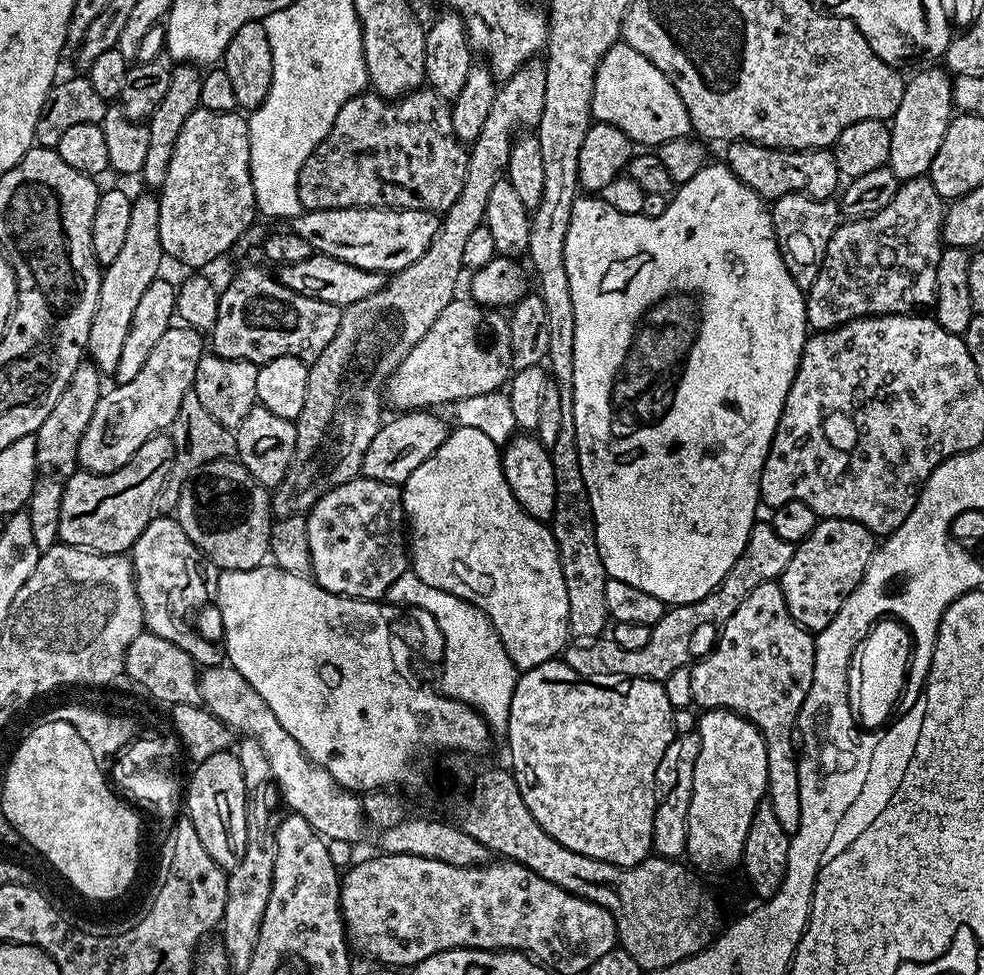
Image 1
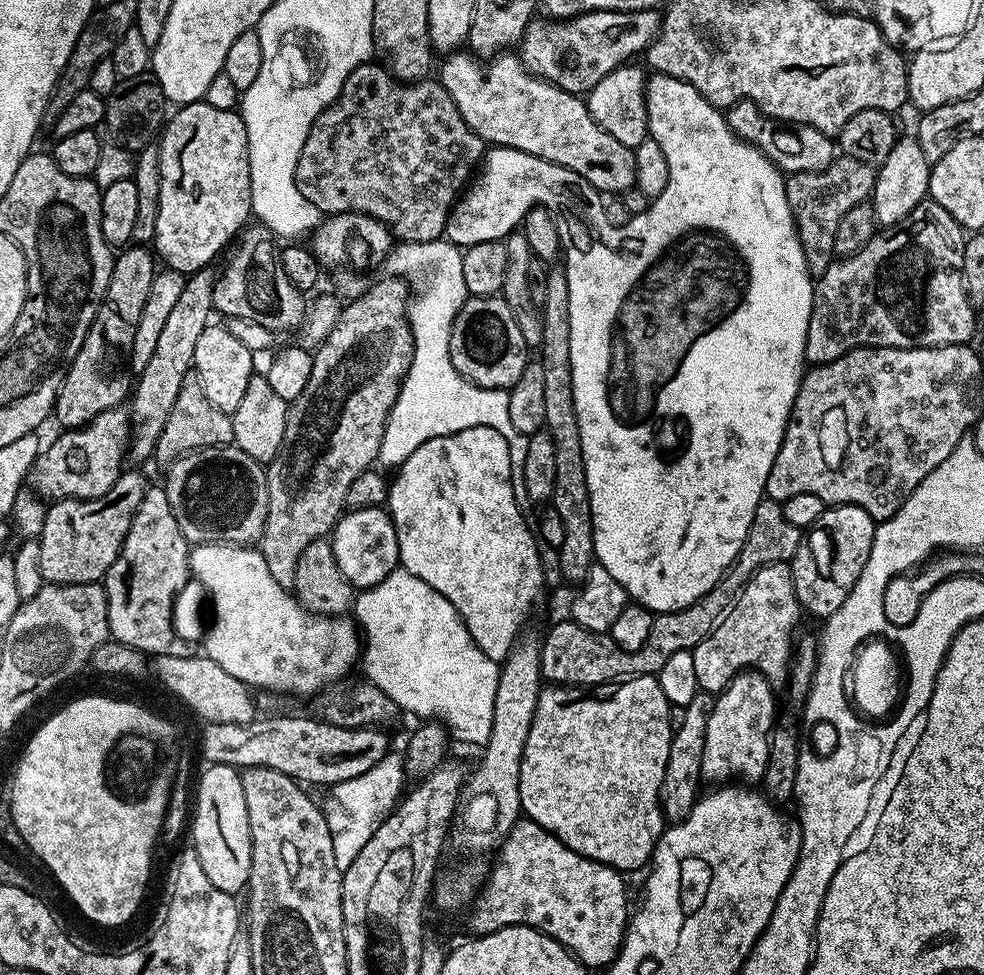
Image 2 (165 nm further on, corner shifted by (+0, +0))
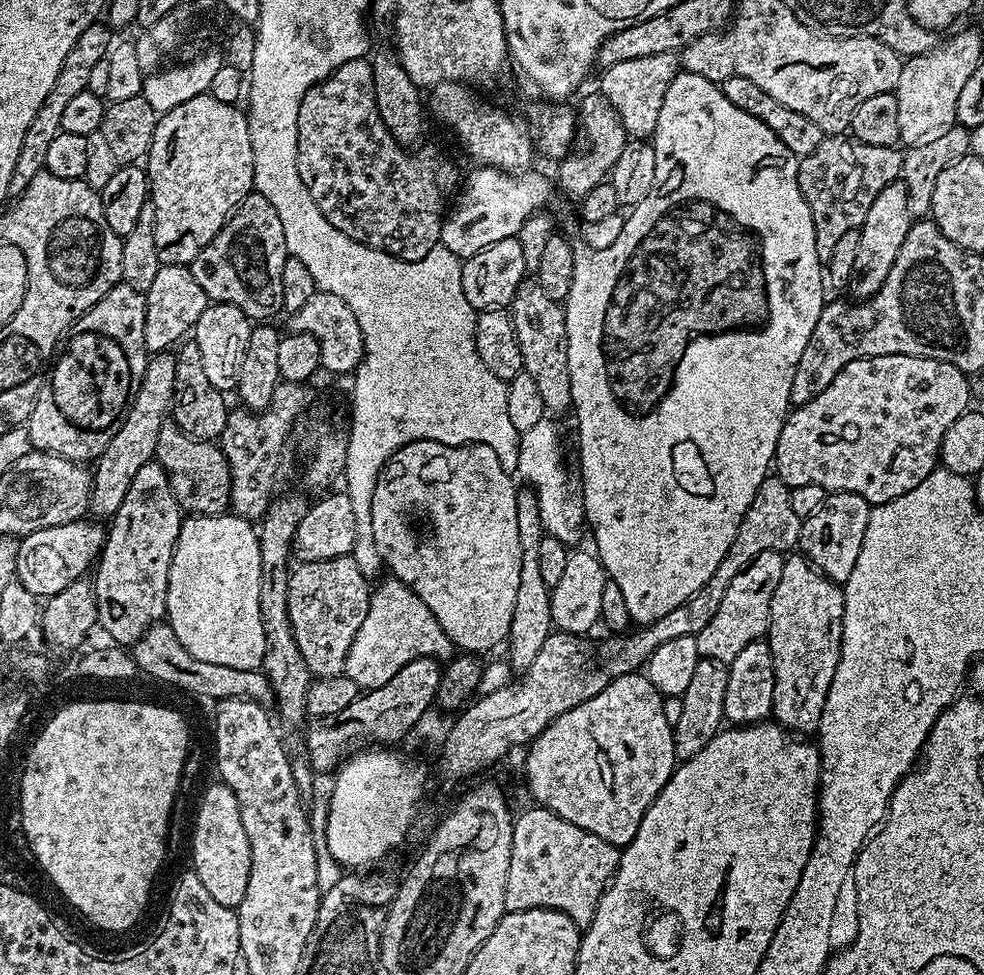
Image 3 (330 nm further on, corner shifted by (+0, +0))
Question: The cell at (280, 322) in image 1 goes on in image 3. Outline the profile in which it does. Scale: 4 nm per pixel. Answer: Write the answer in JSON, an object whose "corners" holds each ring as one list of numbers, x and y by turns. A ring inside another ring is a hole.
{"corners":[[258,191,249,192,246,198,233,212,232,217,202,246,198,258,194,258,190,265,194,274,194,282,206,290,209,301,218,304,233,304,238,310,245,312,248,317,256,322,264,322,277,311,283,309,282,302,282,266,288,261,288,247,286,238,282,234,282,218,278,218,278,210,266,202,266,198]]}

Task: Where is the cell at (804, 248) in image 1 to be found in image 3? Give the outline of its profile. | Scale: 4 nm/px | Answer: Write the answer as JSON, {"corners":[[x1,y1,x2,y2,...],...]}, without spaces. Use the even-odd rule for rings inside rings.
{"corners":[[828,134,824,141,814,150,814,154,803,157,796,166,796,187,802,194,804,206,810,210,812,219,812,243,818,258,826,262,830,254,834,254,834,246,838,238,847,232,855,232,860,229,870,211,874,206,874,198,882,194,886,186,897,183,904,171,904,152,899,147,890,146,866,146,848,134]]}

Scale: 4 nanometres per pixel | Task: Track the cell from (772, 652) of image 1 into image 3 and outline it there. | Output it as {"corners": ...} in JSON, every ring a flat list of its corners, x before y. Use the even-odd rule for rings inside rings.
{"corners":[[765,550,758,558,751,560,739,574,734,577,730,586,726,586,726,594,722,594,722,603,718,611,706,626,695,637,698,642,698,654,706,660,716,660,725,666,734,662,738,654,750,646,750,642,762,640,768,634,770,618,770,602,774,598,774,589,782,579,782,566,785,553]]}

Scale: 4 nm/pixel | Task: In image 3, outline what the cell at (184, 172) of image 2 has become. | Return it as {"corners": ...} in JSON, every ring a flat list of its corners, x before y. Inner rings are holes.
{"corners":[[207,94,190,98,190,102,182,102,182,106,174,106,174,110,157,119,146,157,146,171,150,202,154,206,154,246,158,246,161,265,191,265,202,246,206,246,206,242,210,242,210,238,214,238,232,217,242,198,253,191,254,150,247,115,237,105,218,102,218,98]]}

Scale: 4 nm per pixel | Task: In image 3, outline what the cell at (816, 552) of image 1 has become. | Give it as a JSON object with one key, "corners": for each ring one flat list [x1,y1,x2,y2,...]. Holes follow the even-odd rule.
{"corners":[[849,492,831,493,828,501,801,523,799,551,822,575,842,586,854,574,854,562,858,562,871,513,866,498]]}

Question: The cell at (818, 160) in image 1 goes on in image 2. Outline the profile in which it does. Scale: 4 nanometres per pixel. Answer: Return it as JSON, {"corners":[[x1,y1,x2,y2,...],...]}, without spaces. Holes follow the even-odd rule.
{"corners":[[739,100,726,112,726,127,746,144,752,144,757,152,762,153,772,167,779,168,781,173,817,172,826,170,838,155,833,137,827,136,809,124,792,124,788,120,775,120,767,116,753,100]]}

